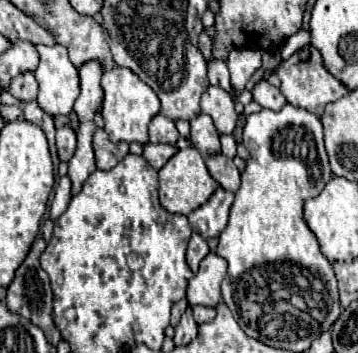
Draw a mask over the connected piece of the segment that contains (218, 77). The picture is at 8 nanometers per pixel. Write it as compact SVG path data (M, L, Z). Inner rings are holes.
M219 58L209 60L209 64L207 64L207 74L209 74L209 84L211 84L211 86L221 86L223 90L229 90L229 88L231 88L227 64L225 64L225 62L219 62Z

